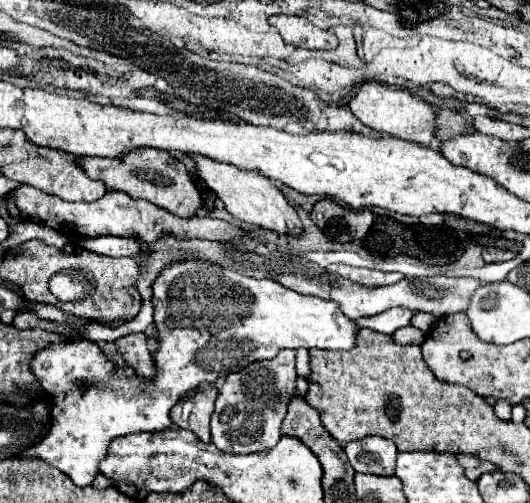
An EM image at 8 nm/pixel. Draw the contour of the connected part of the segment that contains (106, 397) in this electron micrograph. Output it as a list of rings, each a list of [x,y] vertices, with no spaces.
[[[183,259],[179,263],[173,263],[169,267],[165,267],[159,275],[157,275],[157,281],[153,281],[151,285],[151,291],[153,291],[153,297],[151,297],[151,303],[153,303],[153,309],[155,309],[155,327],[157,327],[157,333],[159,333],[159,349],[155,353],[155,367],[157,367],[157,375],[155,375],[155,381],[149,383],[145,379],[139,379],[139,377],[119,377],[115,373],[115,365],[101,353],[101,349],[91,343],[91,341],[73,341],[69,345],[49,345],[49,349],[43,349],[39,353],[35,353],[33,361],[31,361],[31,371],[35,373],[35,377],[39,377],[43,389],[53,395],[53,413],[51,413],[51,427],[49,427],[49,433],[41,439],[39,445],[33,445],[29,447],[27,451],[23,451],[23,455],[27,457],[39,457],[43,461],[49,461],[53,467],[57,467],[59,471],[63,471],[67,477],[71,477],[71,481],[77,485],[77,487],[89,487],[93,485],[93,479],[99,475],[99,463],[105,459],[107,451],[109,451],[109,443],[117,437],[125,437],[125,435],[131,435],[131,433],[139,433],[139,431],[149,431],[149,433],[157,433],[157,431],[163,431],[163,429],[169,429],[171,427],[171,419],[169,419],[169,411],[171,407],[183,397],[187,395],[191,389],[197,389],[199,385],[205,385],[205,383],[215,383],[217,379],[221,377],[227,377],[229,373],[237,371],[237,369],[243,369],[245,365],[253,363],[253,361],[263,361],[263,359],[273,359],[281,349],[331,349],[331,351],[349,351],[355,347],[357,343],[357,335],[361,329],[373,329],[373,331],[381,333],[389,333],[392,335],[397,329],[409,325],[411,321],[411,315],[413,311],[405,309],[405,307],[393,307],[385,313],[379,313],[375,317],[361,317],[361,319],[349,319],[341,313],[339,305],[335,301],[325,301],[325,299],[317,299],[317,297],[311,297],[311,295],[299,295],[291,289],[285,289],[283,285],[279,285],[277,281],[271,281],[271,279],[253,279],[253,277],[247,277],[239,271],[231,271],[231,269],[225,269],[221,265],[215,265],[211,261],[201,261],[201,259]]]

